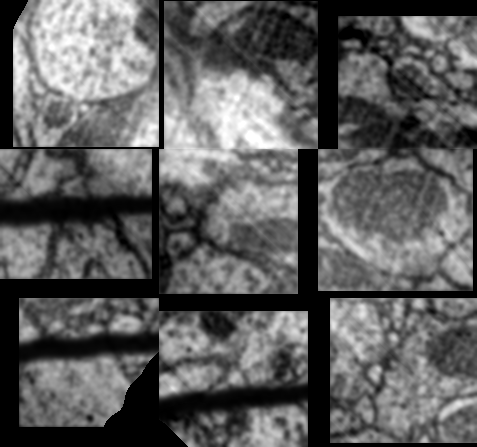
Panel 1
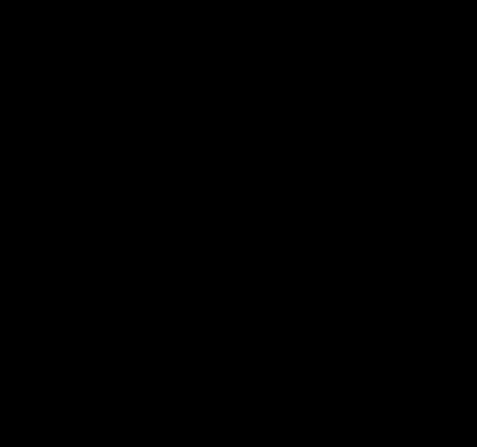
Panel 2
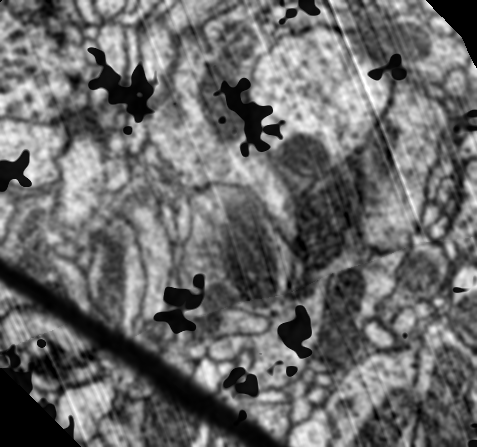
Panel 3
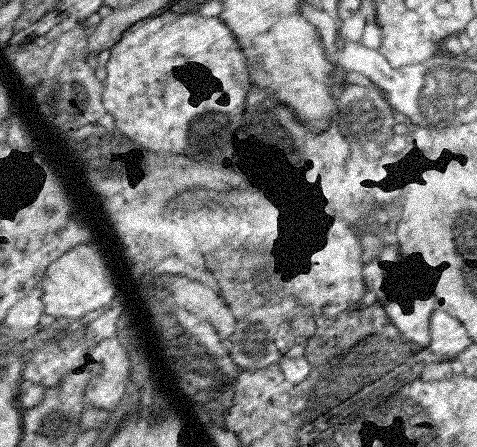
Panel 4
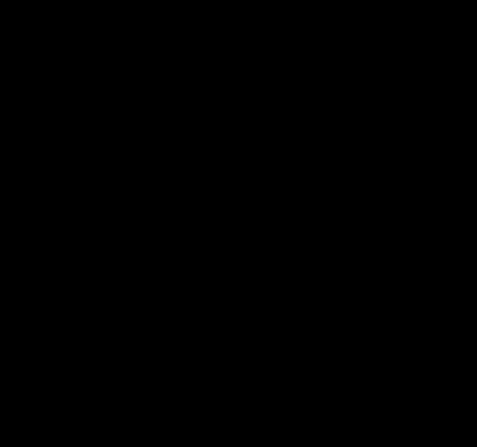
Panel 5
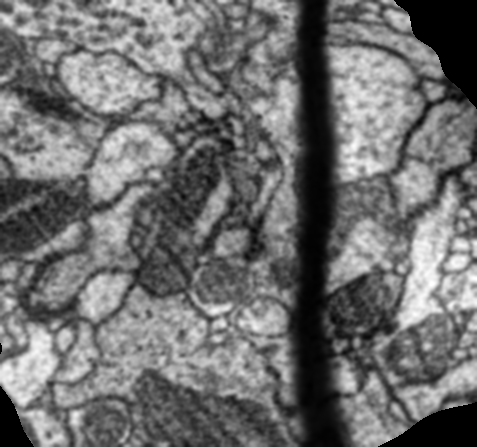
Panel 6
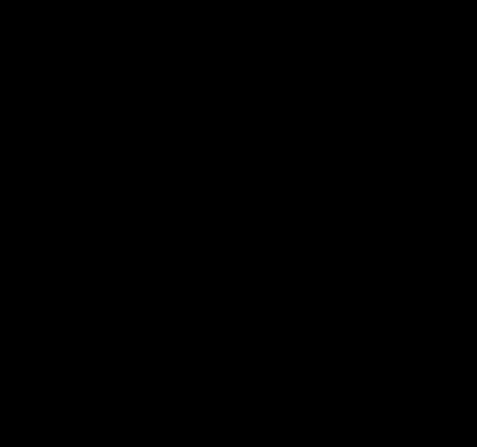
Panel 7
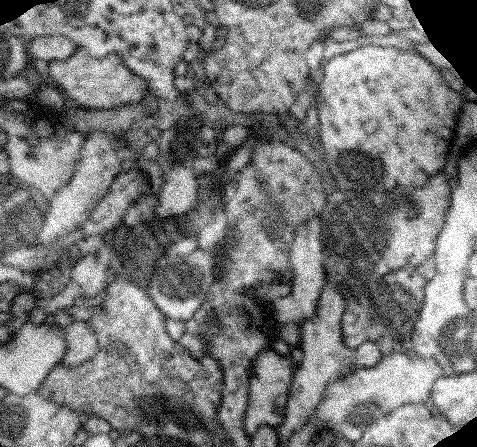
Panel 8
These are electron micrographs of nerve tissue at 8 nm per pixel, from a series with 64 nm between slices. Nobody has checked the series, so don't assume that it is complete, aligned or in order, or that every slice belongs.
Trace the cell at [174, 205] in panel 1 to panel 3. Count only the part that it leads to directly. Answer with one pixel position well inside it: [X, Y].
[455, 83]

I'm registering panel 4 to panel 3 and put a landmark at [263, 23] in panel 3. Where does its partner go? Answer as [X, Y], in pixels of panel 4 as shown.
[84, 68]

